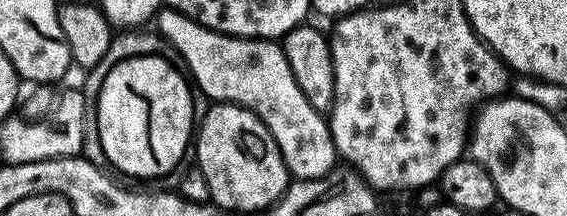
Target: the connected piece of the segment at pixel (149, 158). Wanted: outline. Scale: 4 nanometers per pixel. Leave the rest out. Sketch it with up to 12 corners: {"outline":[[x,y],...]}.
{"outline":[[156,53],[97,97],[99,151],[137,179],[195,135],[190,80]]}

